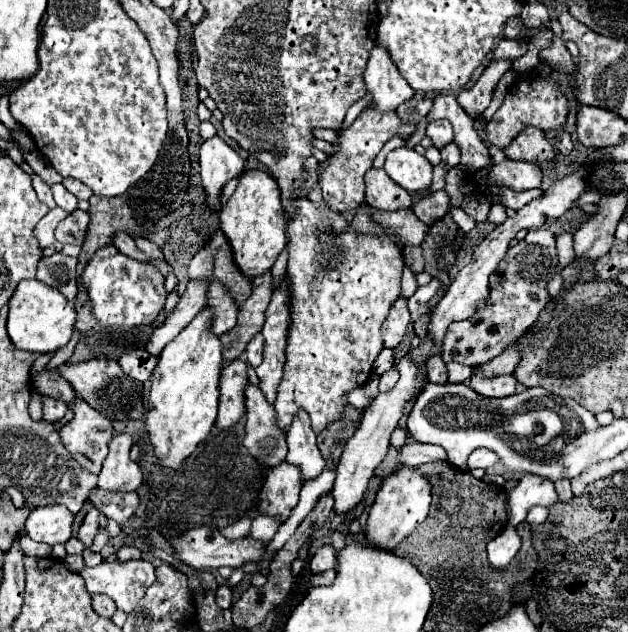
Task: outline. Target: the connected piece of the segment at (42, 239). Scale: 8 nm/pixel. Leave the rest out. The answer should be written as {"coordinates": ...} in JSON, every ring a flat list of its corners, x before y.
{"coordinates":[[53,208,53,210,49,210,41,220,39,220,39,224,37,224,37,228,35,228,35,236,37,236,37,240,39,240,39,244,41,246,51,246,53,242,55,242,55,228,57,228,57,224,63,220,63,218,67,218,69,216,69,212,67,210,63,210,63,208]]}

